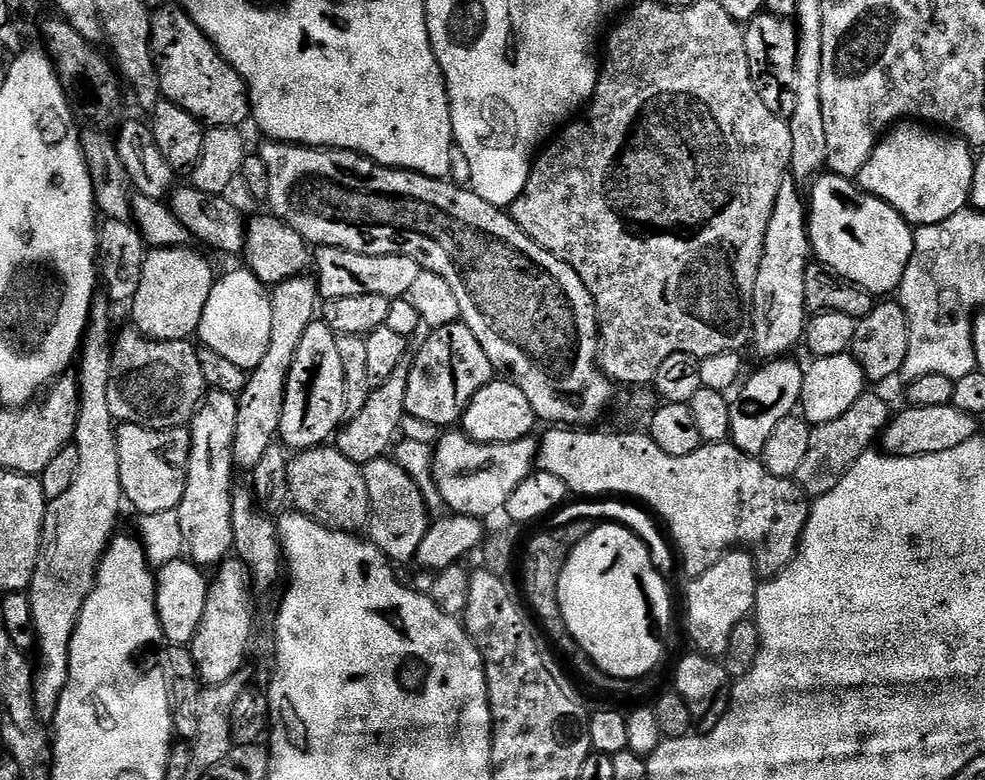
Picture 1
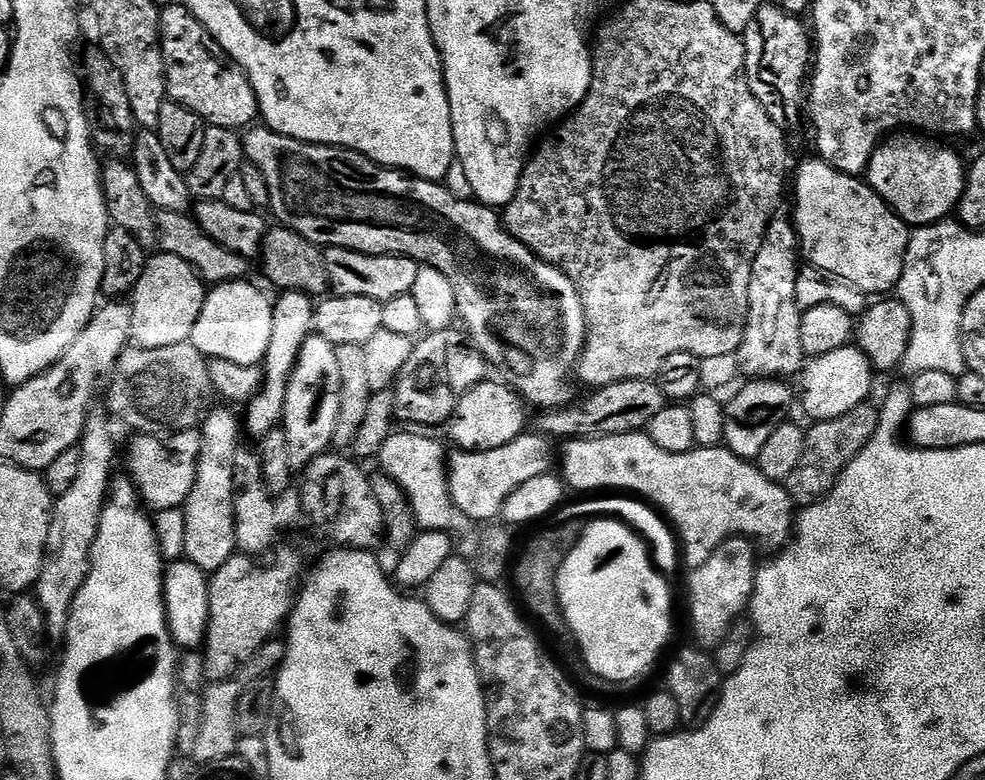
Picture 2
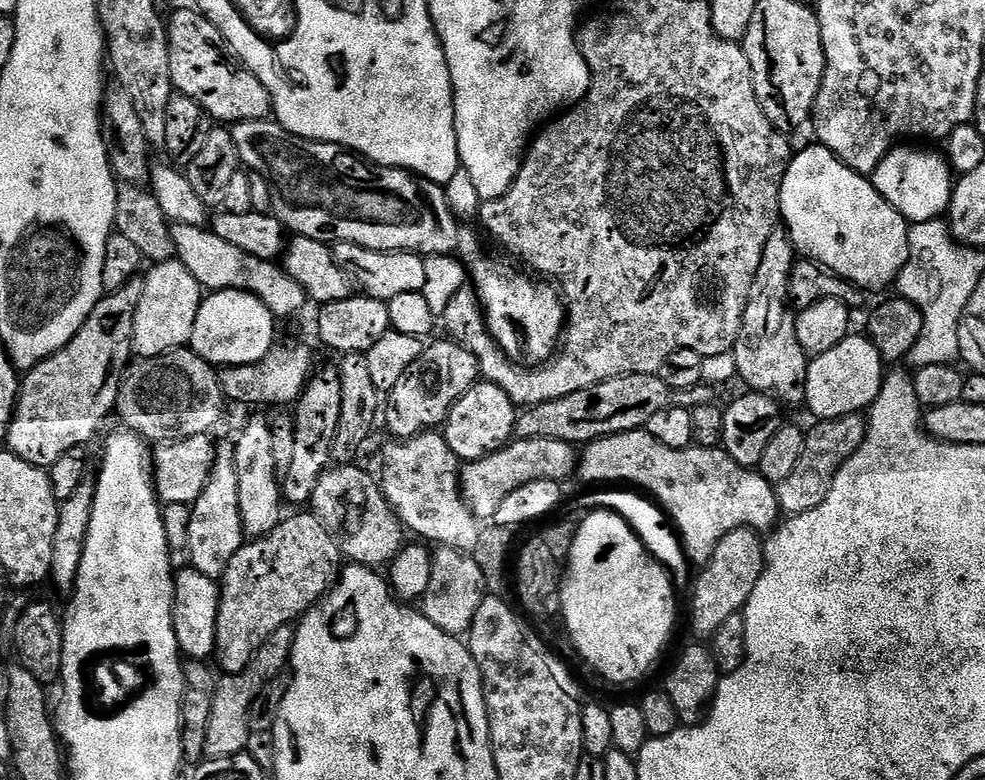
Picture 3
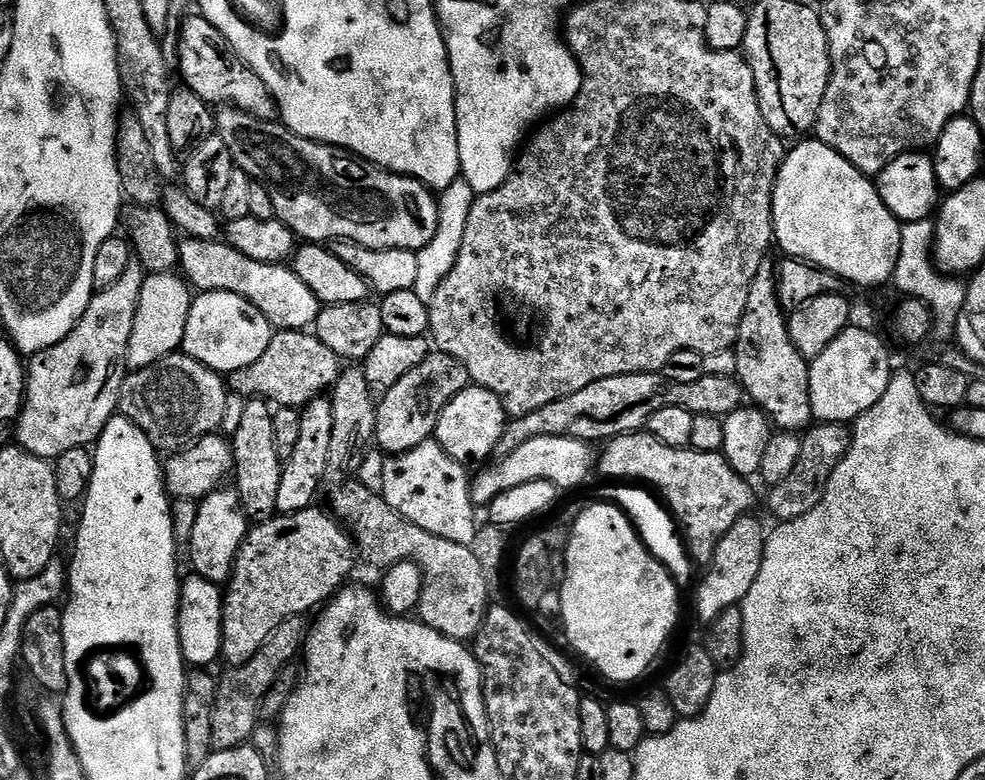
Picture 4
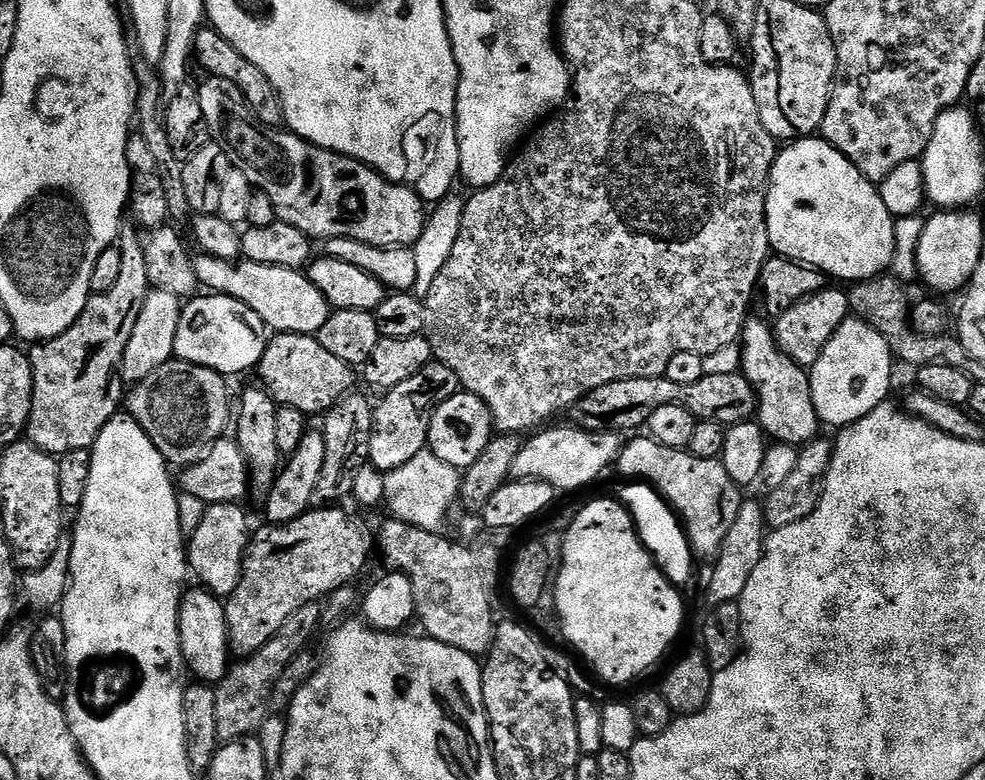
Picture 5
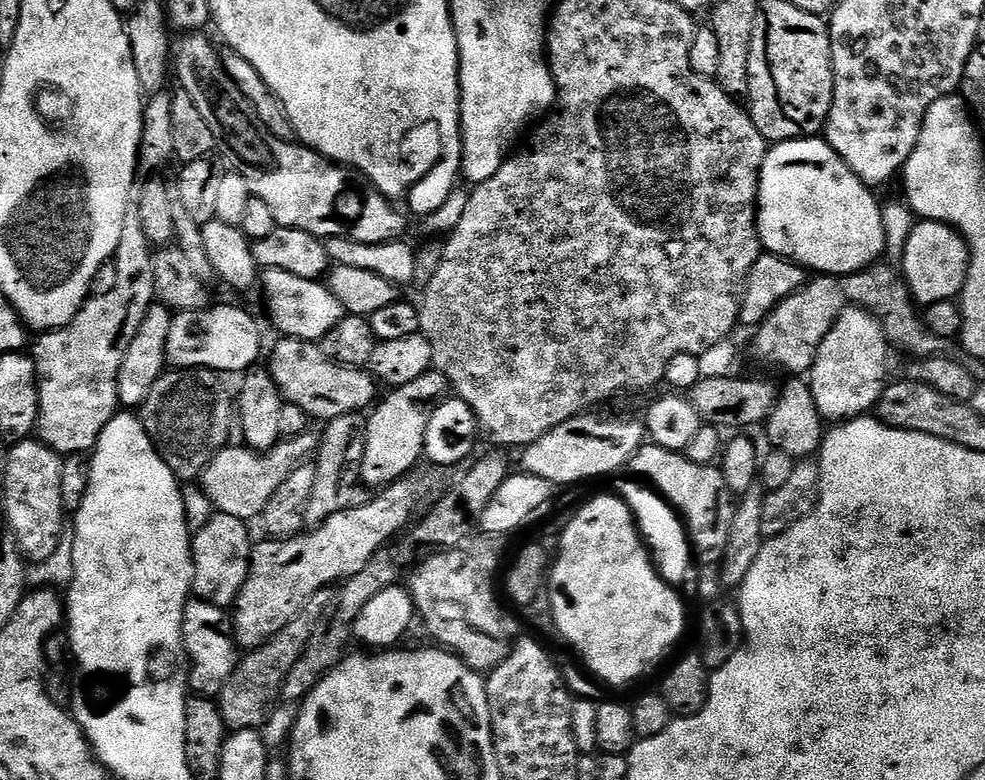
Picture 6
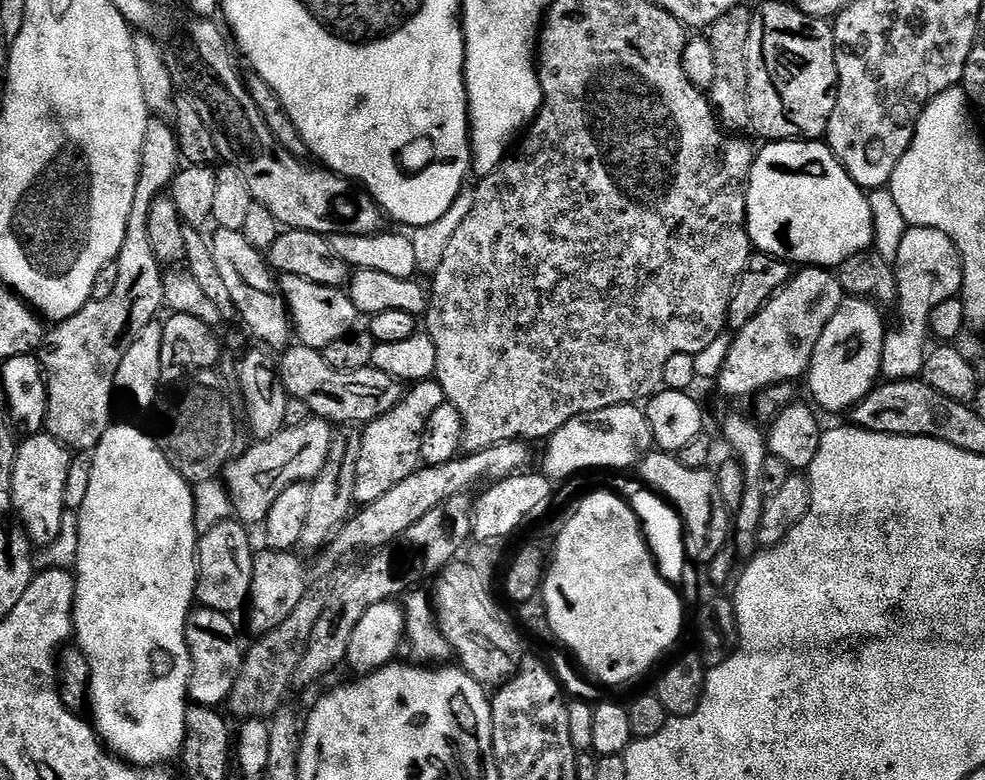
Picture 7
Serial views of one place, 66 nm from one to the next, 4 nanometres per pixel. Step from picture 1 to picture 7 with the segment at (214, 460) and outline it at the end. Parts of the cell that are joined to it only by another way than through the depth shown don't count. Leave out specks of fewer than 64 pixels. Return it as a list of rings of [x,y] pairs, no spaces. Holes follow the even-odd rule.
[[[233,518],[214,526],[198,540],[198,575],[196,577],[196,600],[203,607],[229,614],[243,609],[252,593],[252,575],[256,556],[252,552],[249,529]]]

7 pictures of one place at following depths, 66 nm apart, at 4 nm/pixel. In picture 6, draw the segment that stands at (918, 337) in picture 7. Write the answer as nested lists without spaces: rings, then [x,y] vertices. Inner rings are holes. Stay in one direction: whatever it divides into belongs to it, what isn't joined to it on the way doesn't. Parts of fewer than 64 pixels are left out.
[[[937,220],[913,223],[904,247],[902,275],[917,305],[927,306],[943,300],[956,300],[966,282],[969,259],[967,242],[951,224]]]

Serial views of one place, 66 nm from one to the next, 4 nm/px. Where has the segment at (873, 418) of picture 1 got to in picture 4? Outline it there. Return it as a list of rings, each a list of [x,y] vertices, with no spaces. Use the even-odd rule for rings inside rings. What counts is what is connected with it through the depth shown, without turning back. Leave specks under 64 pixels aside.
[[[817,423],[809,427],[807,431],[800,436],[802,442],[802,451],[798,462],[783,482],[771,485],[768,491],[768,508],[777,517],[777,521],[783,522],[802,518],[802,514],[810,514],[818,502],[822,502],[822,494],[826,494],[828,480],[834,474],[838,462],[850,450],[852,445],[852,433],[848,424],[825,424]]]

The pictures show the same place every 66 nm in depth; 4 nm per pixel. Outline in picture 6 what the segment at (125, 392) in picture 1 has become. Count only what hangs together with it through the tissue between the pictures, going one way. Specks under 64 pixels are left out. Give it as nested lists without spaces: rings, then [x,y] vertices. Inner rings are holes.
[[[207,368],[165,370],[150,386],[146,402],[138,409],[138,419],[152,440],[157,454],[181,482],[199,481],[208,464],[234,436],[234,400],[216,381],[217,373]]]

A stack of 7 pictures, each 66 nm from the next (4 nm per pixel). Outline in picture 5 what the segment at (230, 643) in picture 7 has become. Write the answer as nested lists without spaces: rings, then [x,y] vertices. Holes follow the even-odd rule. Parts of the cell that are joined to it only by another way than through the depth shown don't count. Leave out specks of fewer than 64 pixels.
[[[203,586],[195,587],[189,587],[180,598],[180,613],[178,614],[180,645],[187,671],[191,675],[193,672],[196,675],[193,677],[197,681],[215,686],[227,674],[230,667],[228,627],[224,613],[225,601]]]

